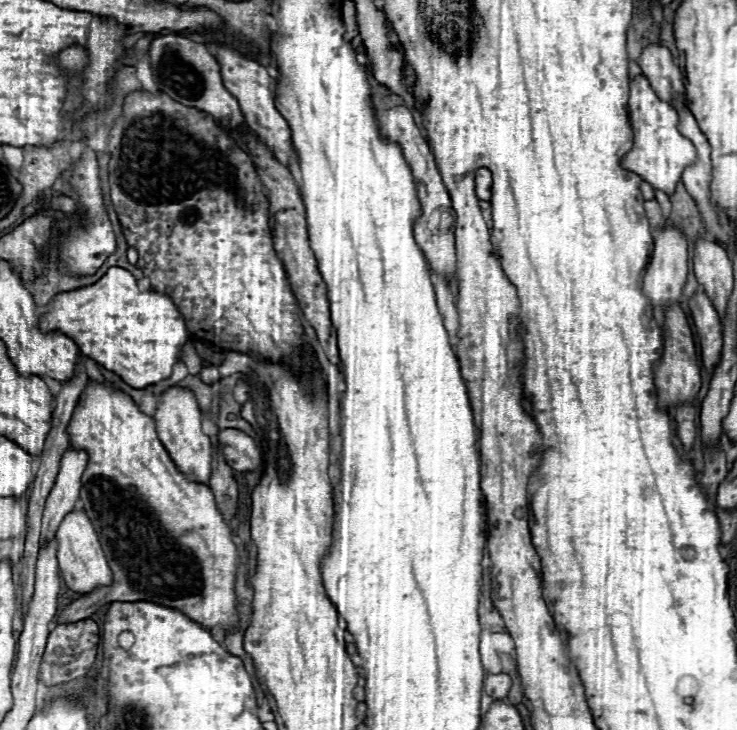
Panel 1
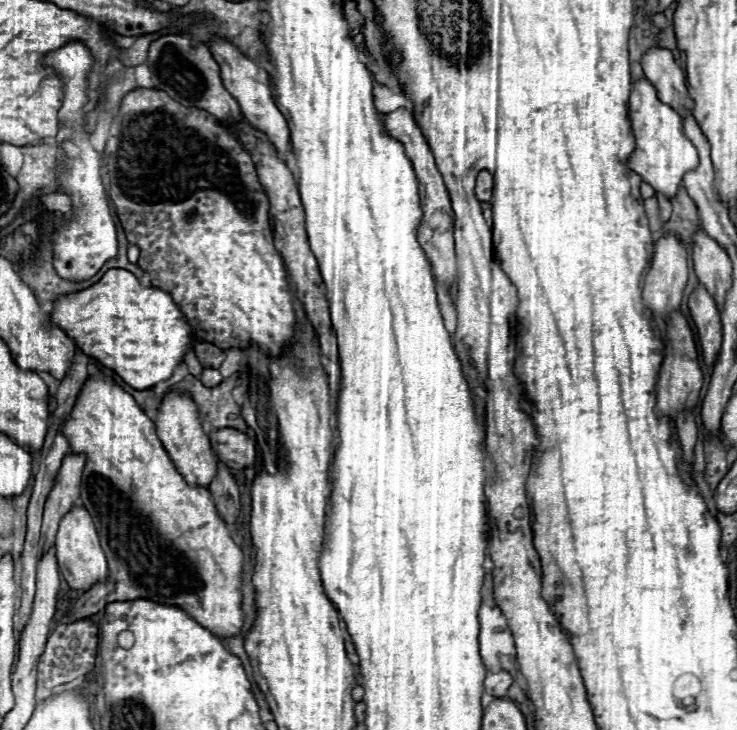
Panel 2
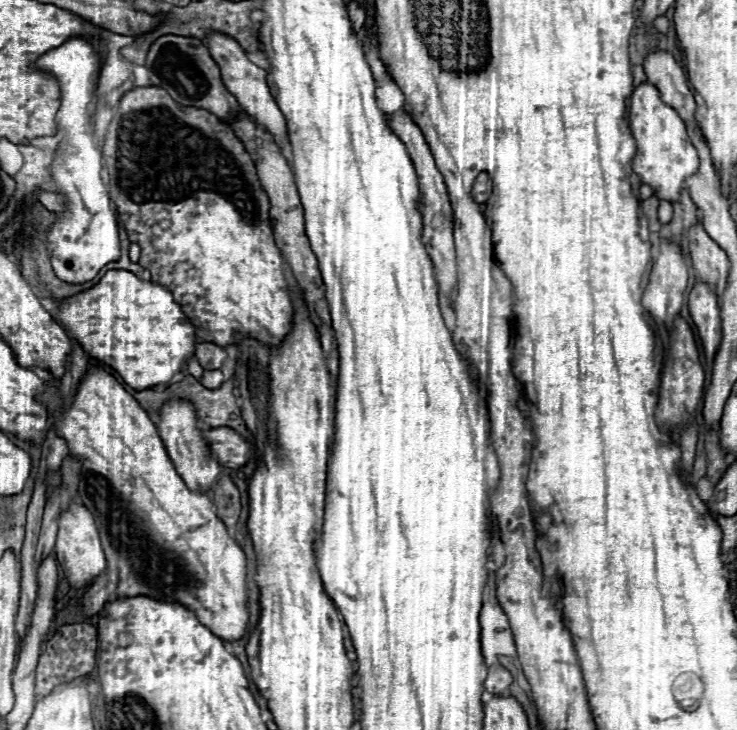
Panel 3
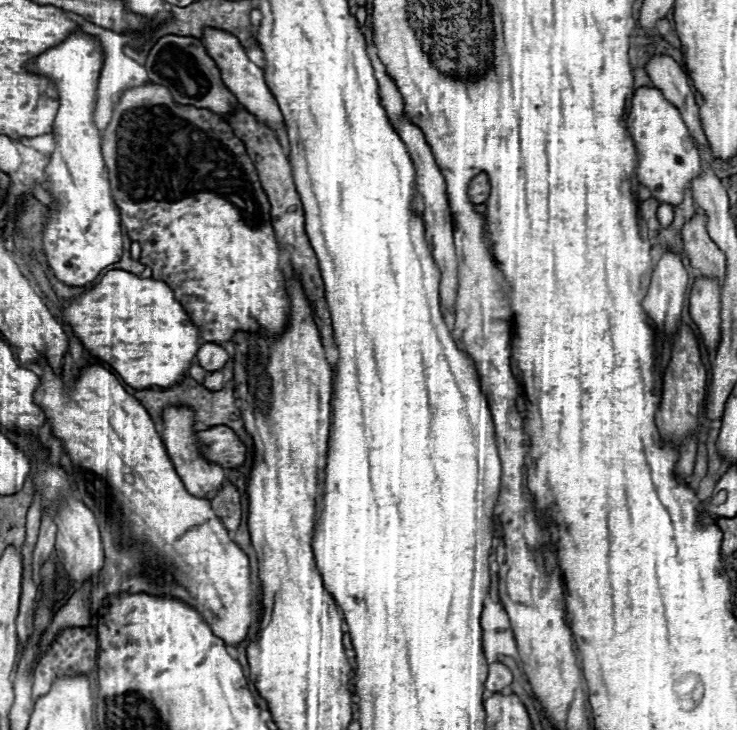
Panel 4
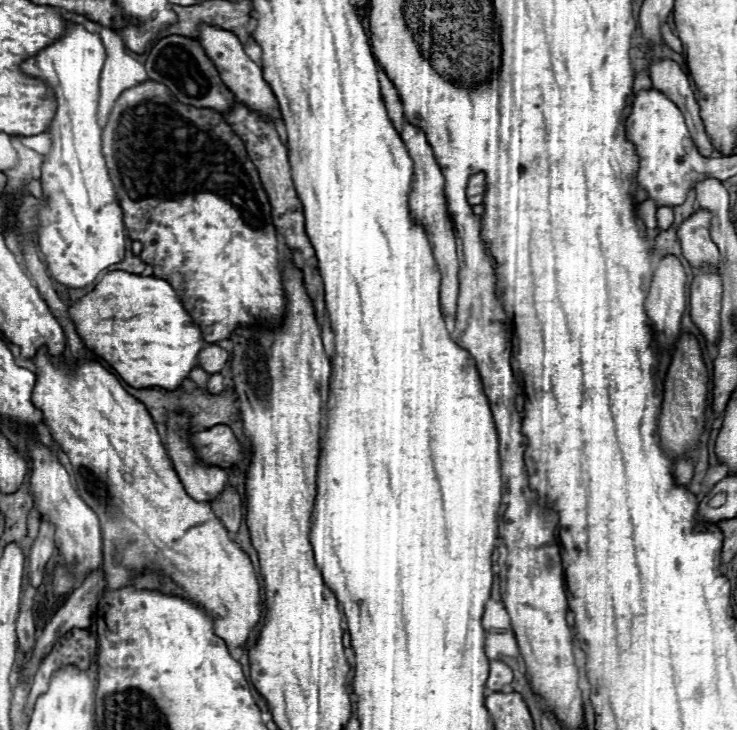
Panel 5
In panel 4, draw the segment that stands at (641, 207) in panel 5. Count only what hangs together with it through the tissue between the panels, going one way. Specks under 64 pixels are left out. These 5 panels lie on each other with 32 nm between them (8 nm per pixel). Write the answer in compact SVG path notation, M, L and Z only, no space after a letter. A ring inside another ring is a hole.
M652 198L640 202L640 216L646 220L646 224L648 224L650 230L660 230L658 218L656 218L656 208L658 208L658 202L652 200Z

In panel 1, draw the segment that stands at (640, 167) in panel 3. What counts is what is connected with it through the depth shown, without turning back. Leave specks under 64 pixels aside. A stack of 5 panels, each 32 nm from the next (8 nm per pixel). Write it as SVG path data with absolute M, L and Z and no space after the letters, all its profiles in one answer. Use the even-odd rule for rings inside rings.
M638 76L630 82L630 122L634 130L634 148L624 156L624 168L636 172L656 190L666 192L668 196L674 194L676 184L682 178L682 172L696 162L696 150L688 138L684 138L678 130L678 112L668 104L662 102L656 92L652 90L650 82L644 76Z

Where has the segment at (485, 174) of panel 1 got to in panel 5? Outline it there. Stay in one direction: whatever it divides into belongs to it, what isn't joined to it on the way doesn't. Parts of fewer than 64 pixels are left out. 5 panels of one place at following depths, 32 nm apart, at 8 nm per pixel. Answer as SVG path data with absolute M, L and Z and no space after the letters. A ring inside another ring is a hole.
M482 172L470 176L468 186L466 186L466 196L468 196L468 202L472 206L482 202L482 196L484 196L484 174Z

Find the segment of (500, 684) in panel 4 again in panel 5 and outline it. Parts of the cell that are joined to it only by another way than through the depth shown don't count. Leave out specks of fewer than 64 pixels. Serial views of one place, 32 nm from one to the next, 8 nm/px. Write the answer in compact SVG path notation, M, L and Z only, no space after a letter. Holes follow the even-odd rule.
M502 660L490 662L490 676L488 676L486 686L488 686L492 692L500 692L500 690L504 690L510 682L512 682L512 670L510 670L510 666L504 664Z

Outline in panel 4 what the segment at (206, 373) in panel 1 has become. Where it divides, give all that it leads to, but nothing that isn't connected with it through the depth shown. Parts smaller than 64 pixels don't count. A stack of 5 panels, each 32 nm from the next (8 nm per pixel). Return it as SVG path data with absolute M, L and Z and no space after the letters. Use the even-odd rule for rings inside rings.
M208 372L208 374L206 374L206 380L204 380L204 386L206 386L208 390L212 390L212 392L222 390L222 386L224 386L222 372Z

